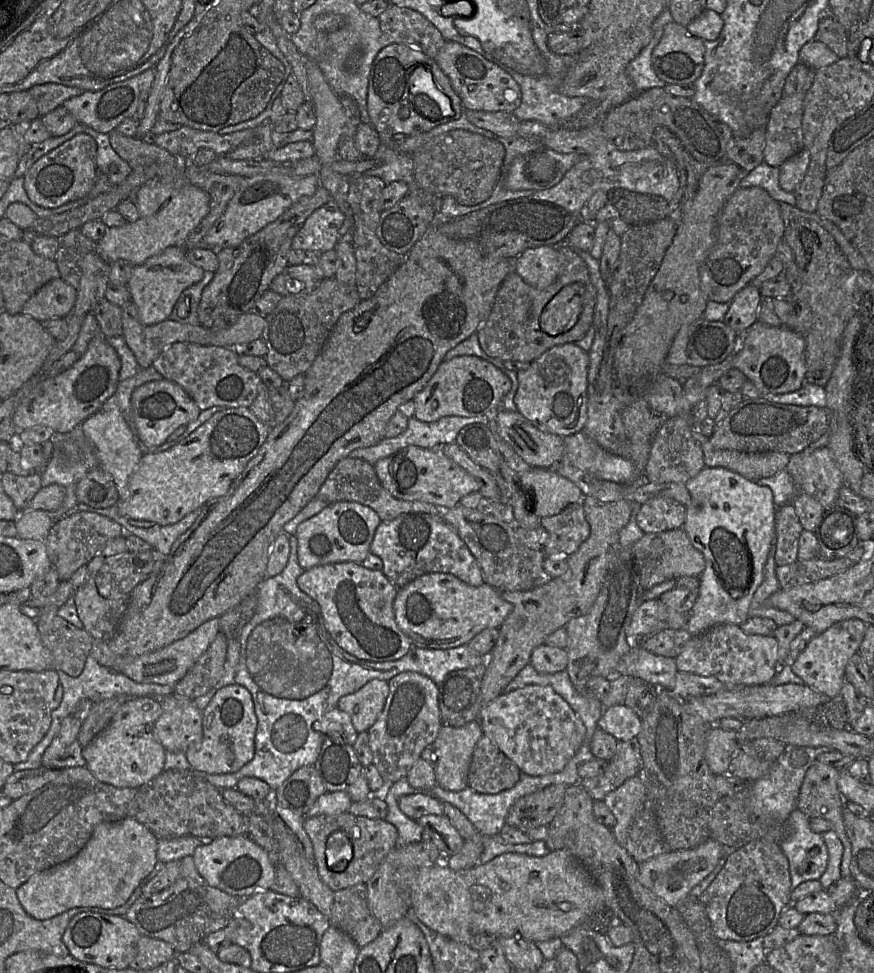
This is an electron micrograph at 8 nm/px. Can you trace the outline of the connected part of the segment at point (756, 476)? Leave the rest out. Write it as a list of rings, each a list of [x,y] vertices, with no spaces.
[[[694,427],[693,437],[700,443],[706,467],[724,467],[755,482],[785,469],[789,462],[790,455],[784,452],[746,453],[732,449],[716,449],[709,438]]]

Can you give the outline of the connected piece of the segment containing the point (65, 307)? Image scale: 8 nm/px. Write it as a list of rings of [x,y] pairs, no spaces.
[[[60,277],[42,286],[21,308],[20,313],[42,322],[65,318],[76,300],[76,290]]]

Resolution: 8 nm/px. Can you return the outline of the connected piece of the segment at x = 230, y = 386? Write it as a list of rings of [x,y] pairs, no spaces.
[[[178,342],[163,349],[152,367],[163,378],[182,387],[201,411],[213,406],[249,408],[262,389],[262,382],[257,373],[239,364],[238,357],[234,348]]]

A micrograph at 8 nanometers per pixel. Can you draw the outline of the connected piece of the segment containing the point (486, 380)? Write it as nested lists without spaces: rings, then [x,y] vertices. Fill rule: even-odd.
[[[477,356],[444,360],[425,388],[413,398],[414,417],[422,422],[434,422],[445,416],[476,417],[498,412],[511,387],[511,380],[501,370]]]

